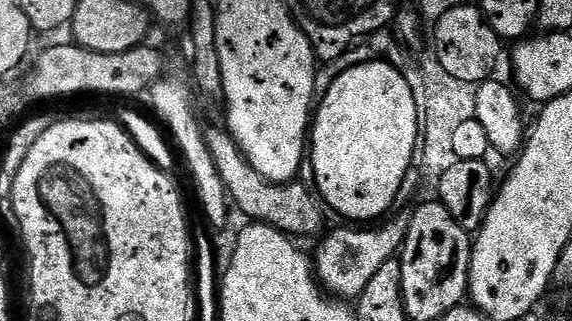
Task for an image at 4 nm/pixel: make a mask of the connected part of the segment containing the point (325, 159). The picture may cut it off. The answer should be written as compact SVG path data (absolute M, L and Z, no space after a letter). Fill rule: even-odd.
M382 60L351 66L341 72L337 80L333 80L329 92L322 95L313 114L313 129L309 134L309 166L311 162L311 170L315 173L314 189L318 197L328 207L331 205L341 217L352 218L355 224L370 223L367 222L370 218L381 217L394 204L407 173L410 170L412 173L420 142L421 108L413 100L413 88L405 84L405 76Z

